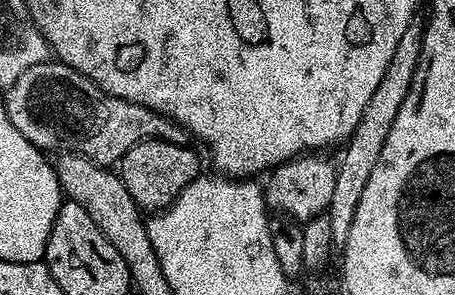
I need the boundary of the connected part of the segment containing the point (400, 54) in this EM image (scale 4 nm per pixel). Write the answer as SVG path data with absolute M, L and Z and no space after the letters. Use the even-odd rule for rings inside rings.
M416 17L411 20L409 29L405 29L401 41L397 41L397 49L393 52L393 61L389 61L389 69L385 69L385 77L381 77L373 97L369 97L365 105L365 113L361 113L357 129L353 129L347 142L342 144L343 156L335 163L333 198L329 200L325 212L336 245L347 242L349 229L353 226L353 213L357 213L357 205L361 202L361 193L365 190L365 184L369 182L374 167L377 166L381 149L385 149L385 137L389 137L389 129L393 129L393 121L397 121L397 112L401 110L405 97L409 97L409 89L413 85L413 77L417 73L423 48L424 26L422 18Z

